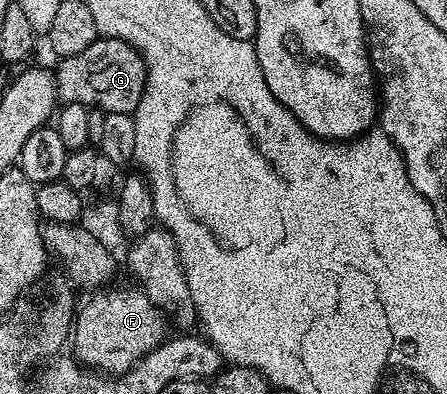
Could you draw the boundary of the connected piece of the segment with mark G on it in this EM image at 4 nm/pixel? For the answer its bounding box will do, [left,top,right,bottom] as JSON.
[54,36,146,114]

